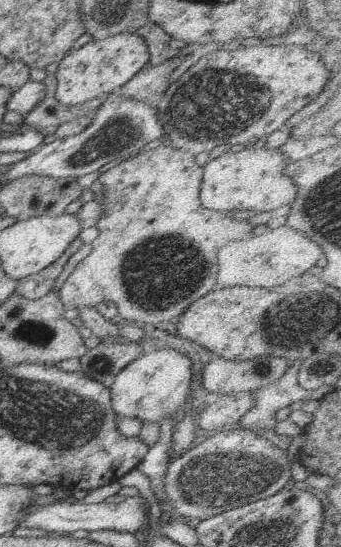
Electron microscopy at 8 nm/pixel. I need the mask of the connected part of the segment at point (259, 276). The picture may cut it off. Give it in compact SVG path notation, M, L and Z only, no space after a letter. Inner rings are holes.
M277 228L269 230L261 236L253 236L249 240L233 242L233 250L223 246L219 250L219 276L215 282L215 290L233 288L233 286L267 286L277 288L285 284L293 276L307 273L315 262L321 258L321 248L311 242L303 232L293 228ZM237 248L237 250L235 250Z

